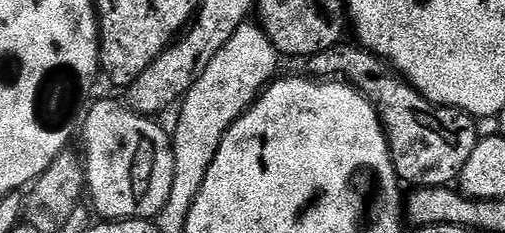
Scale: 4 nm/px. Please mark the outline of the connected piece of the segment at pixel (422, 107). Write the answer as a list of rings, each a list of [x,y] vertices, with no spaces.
[[[340,42],[310,57],[306,61],[306,71],[315,78],[338,78],[358,88],[365,98],[369,98],[383,123],[393,166],[404,185],[411,184],[412,189],[454,185],[481,139],[477,134],[476,117],[459,108],[446,108],[429,102],[382,56],[354,43],[347,43]]]

